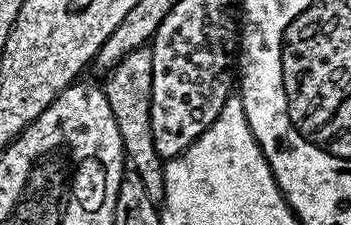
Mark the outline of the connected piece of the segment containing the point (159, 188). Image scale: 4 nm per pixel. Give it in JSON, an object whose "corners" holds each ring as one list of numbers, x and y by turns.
{"corners":[[142,47,131,51,108,74,109,82,104,82,105,98,111,103,111,115,115,115,115,123,119,123,119,135,123,139,125,156,128,164,143,179,147,187,147,195,158,203,165,200,165,165,159,151,155,151,155,139,151,131,151,79,153,78,153,51,152,48]]}

